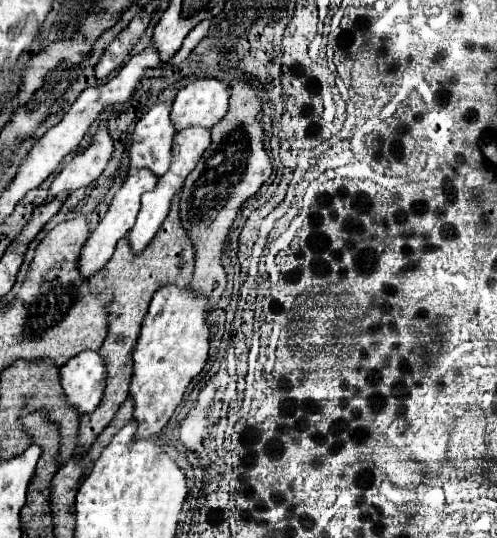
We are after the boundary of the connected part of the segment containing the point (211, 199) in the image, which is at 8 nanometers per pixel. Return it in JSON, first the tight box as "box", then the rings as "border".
{"box":[179,84,273,312],"border":[[[233,84],[229,98],[227,116],[211,128],[211,146],[199,160],[197,168],[187,176],[185,186],[181,188],[181,204],[179,204],[179,220],[181,226],[191,236],[193,252],[195,252],[195,272],[191,280],[191,290],[197,296],[207,298],[207,312],[215,310],[219,298],[223,296],[227,278],[221,264],[223,244],[227,232],[241,208],[241,204],[253,196],[263,182],[271,176],[273,166],[269,154],[263,146],[263,132],[257,120],[261,112],[261,100],[255,90],[245,84]]]}

